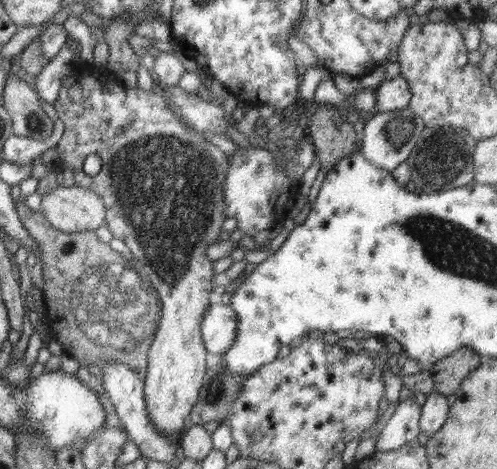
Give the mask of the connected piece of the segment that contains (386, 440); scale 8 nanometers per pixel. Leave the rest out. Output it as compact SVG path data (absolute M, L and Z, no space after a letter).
M414 398L398 401L398 407L392 417L382 431L376 435L375 450L382 452L398 450L405 444L416 441L421 432L420 417L421 406L416 403Z

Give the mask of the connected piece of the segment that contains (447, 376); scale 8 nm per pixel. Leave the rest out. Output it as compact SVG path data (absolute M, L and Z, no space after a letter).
M472 349L460 350L442 357L430 368L433 378L433 390L444 396L453 394L458 390L460 383L468 373L481 363L481 356Z

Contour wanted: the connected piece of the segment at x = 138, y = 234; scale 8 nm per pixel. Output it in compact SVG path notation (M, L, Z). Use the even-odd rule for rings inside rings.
M80 58L72 62L70 74L63 79L60 93L53 106L65 127L59 143L54 147L57 148L59 154L58 159L54 161L54 168L58 172L62 172L64 169L70 169L72 176L74 176L74 186L92 190L92 192L103 200L104 206L106 207L105 224L108 225L114 238L120 238L120 240L123 240L127 244L133 254L133 258L145 264L145 275L155 287L159 300L162 302L159 328L155 331L152 344L147 353L147 373L143 378L145 382L144 398L149 419L153 422L157 431L163 435L170 435L171 437L177 436L176 433L179 433L184 427L184 418L191 413L193 406L196 404L199 390L204 380L204 375L206 374L206 355L209 352L205 349L201 335L201 325L202 319L204 319L204 315L209 309L210 291L214 286L212 278L215 275L213 262L207 257L207 250L214 241L218 240L218 236L222 230L222 222L227 217L224 212L225 202L223 195L224 176L229 169L227 156L216 145L206 141L204 133L195 131L190 127L184 128L179 121L178 115L170 106L170 103L166 103L163 97L154 91L146 92L139 87L136 87L134 90L124 87L122 80L114 72L110 72L107 67L99 67L94 64L88 65L88 62L84 62ZM89 154L98 154L102 158L101 170L96 176L88 176L82 169L84 159Z

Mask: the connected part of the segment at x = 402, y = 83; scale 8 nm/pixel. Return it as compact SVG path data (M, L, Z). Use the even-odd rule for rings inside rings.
M402 76L385 80L375 89L376 108L378 112L409 107L411 100L410 88Z

